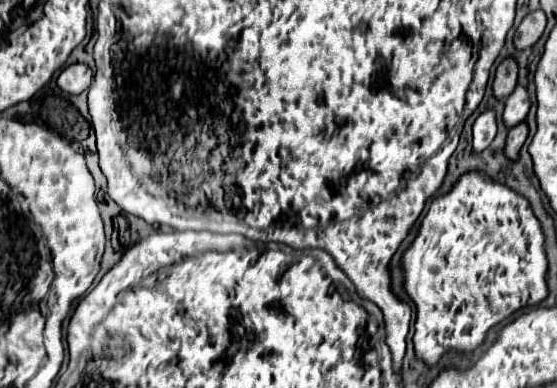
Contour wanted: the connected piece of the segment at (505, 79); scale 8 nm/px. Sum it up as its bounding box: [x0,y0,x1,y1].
[493,57,519,99]

